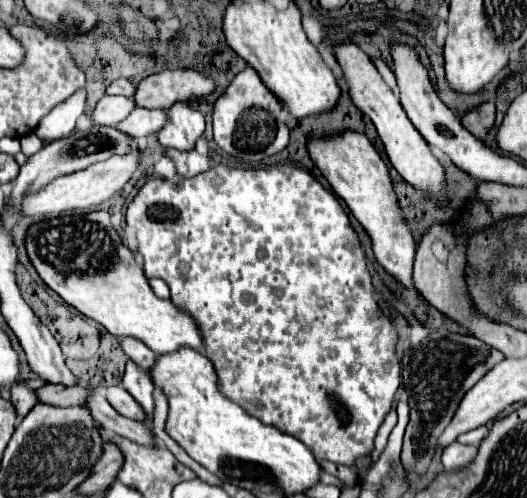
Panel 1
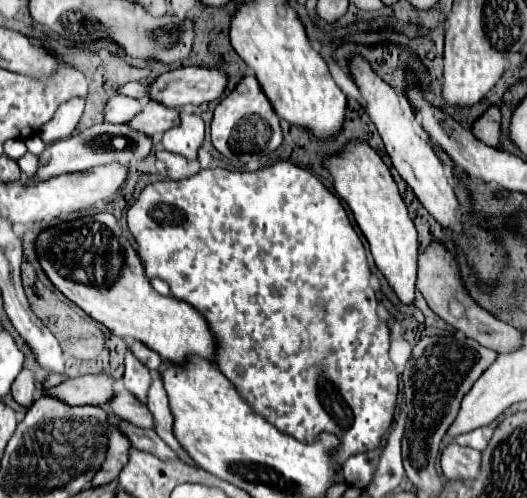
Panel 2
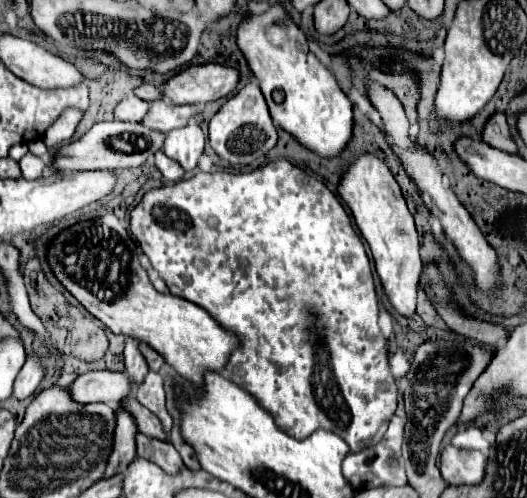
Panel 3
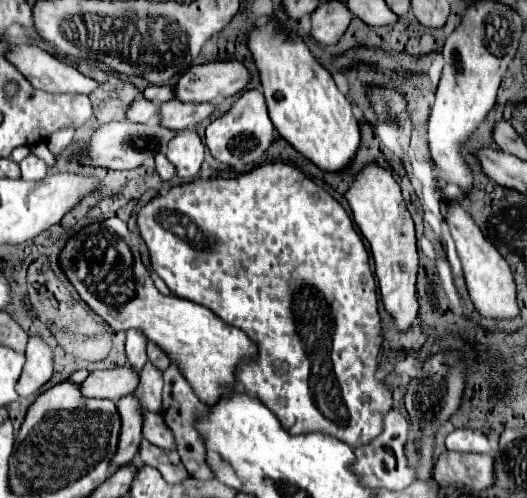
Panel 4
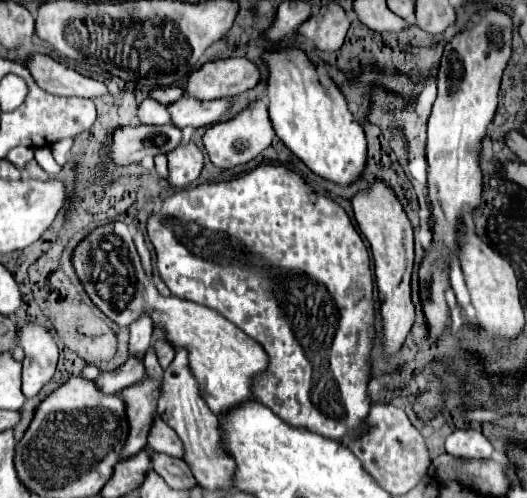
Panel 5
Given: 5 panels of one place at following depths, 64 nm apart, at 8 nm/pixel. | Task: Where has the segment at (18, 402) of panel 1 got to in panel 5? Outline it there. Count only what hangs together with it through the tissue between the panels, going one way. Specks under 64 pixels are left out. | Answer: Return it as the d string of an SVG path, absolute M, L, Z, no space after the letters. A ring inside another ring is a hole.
M18 322L16 340L26 354L22 368L22 392L26 398L32 398L54 376L58 346L46 326L38 322Z

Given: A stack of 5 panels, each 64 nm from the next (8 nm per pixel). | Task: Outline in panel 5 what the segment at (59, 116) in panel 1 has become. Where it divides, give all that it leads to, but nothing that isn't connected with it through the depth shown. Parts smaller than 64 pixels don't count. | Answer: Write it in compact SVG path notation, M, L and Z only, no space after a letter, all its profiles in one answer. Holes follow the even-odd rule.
M62 140L62 142L52 144L52 154L54 154L54 158L58 160L60 166L64 166L64 164L68 162L68 152L70 152L70 148L72 148L72 140Z

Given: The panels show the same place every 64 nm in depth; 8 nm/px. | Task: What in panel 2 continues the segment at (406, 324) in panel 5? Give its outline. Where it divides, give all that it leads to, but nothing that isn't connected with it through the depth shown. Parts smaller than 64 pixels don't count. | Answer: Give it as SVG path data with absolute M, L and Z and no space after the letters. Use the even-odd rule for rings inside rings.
M360 140L350 142L346 150L340 156L330 158L326 166L334 178L336 194L350 206L358 228L370 244L376 268L384 274L398 300L404 306L412 306L418 272L418 232L388 166L366 142Z

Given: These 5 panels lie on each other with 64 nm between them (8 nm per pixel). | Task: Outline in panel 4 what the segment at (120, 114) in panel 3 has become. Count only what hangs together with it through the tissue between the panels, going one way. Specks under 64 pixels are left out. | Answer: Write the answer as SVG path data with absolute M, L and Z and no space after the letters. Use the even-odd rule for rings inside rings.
M140 96L128 108L126 118L132 122L140 122L140 124L158 124L160 122L160 108L158 108L158 104L152 104L150 100L144 100Z

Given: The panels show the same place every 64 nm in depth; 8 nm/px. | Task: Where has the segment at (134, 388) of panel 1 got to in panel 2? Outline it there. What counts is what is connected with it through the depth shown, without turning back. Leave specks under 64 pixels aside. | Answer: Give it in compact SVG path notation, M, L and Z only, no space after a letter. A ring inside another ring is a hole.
M126 350L126 372L124 372L124 386L142 402L146 402L146 392L150 386L150 370L144 368L144 364L140 364L140 360L136 360L136 356L132 356L132 350Z

